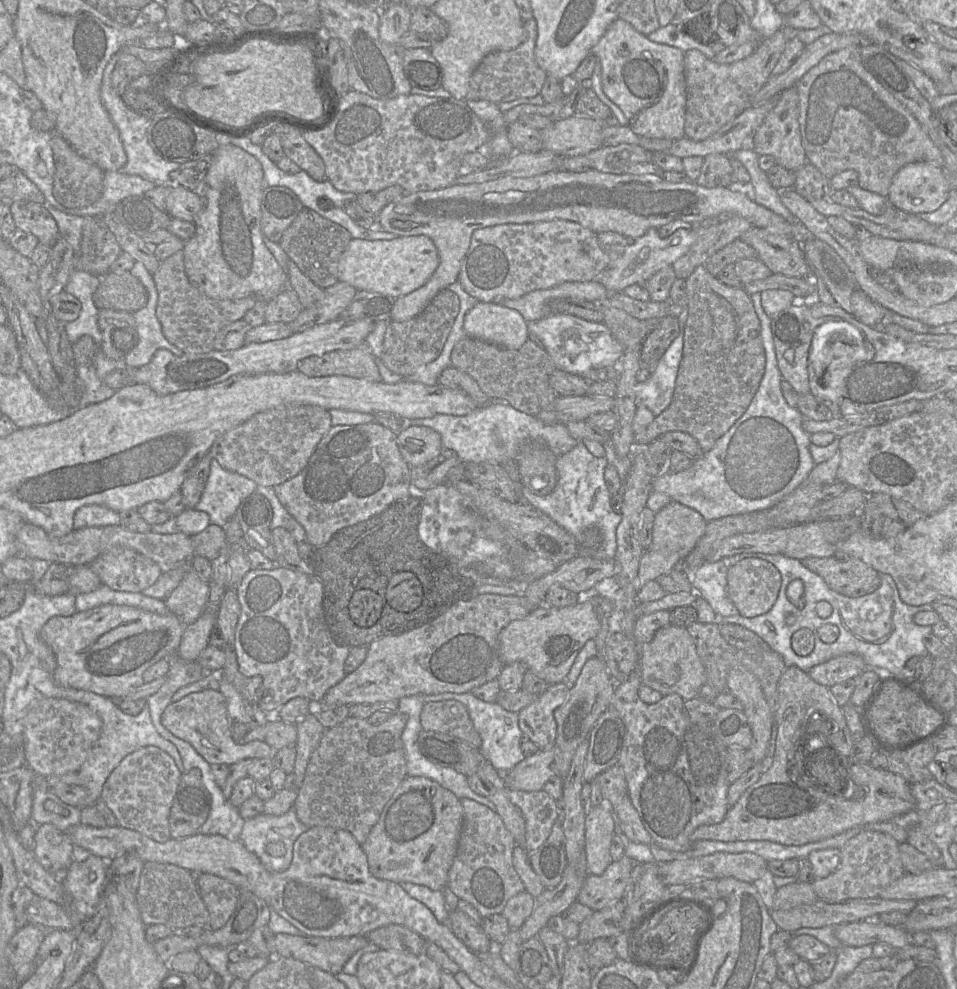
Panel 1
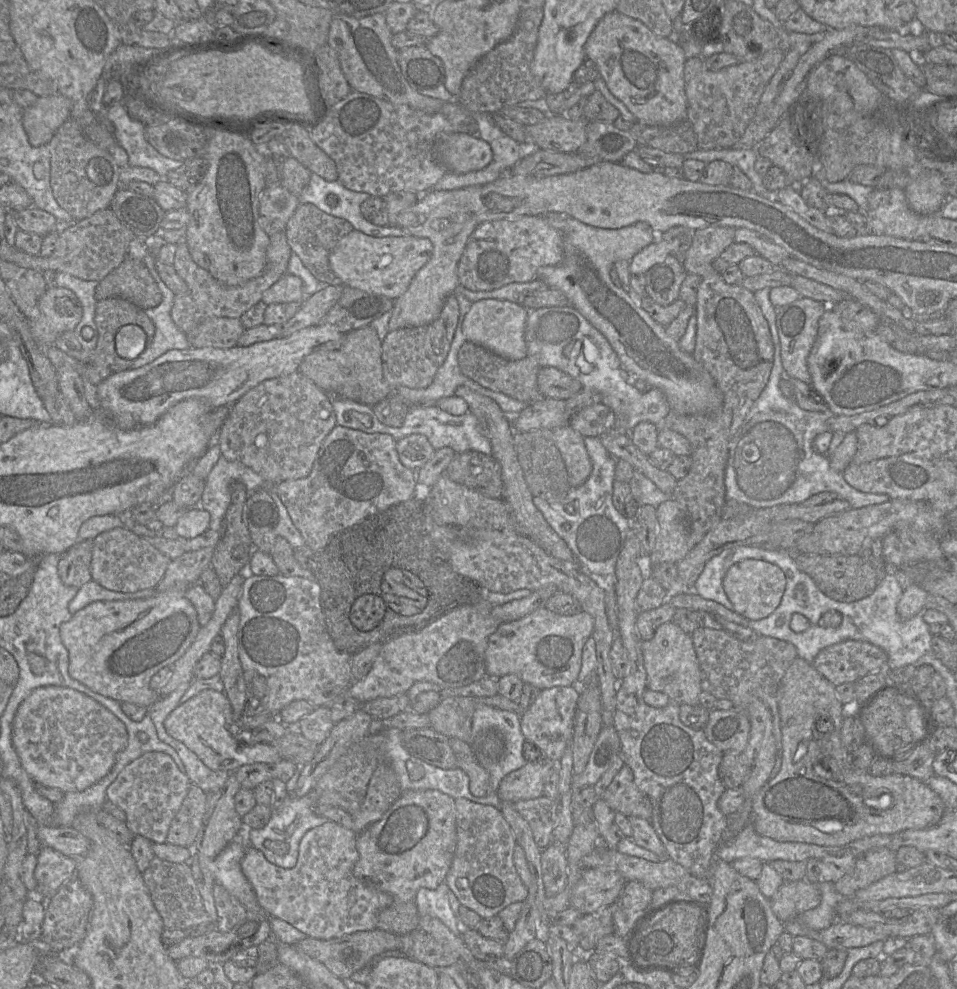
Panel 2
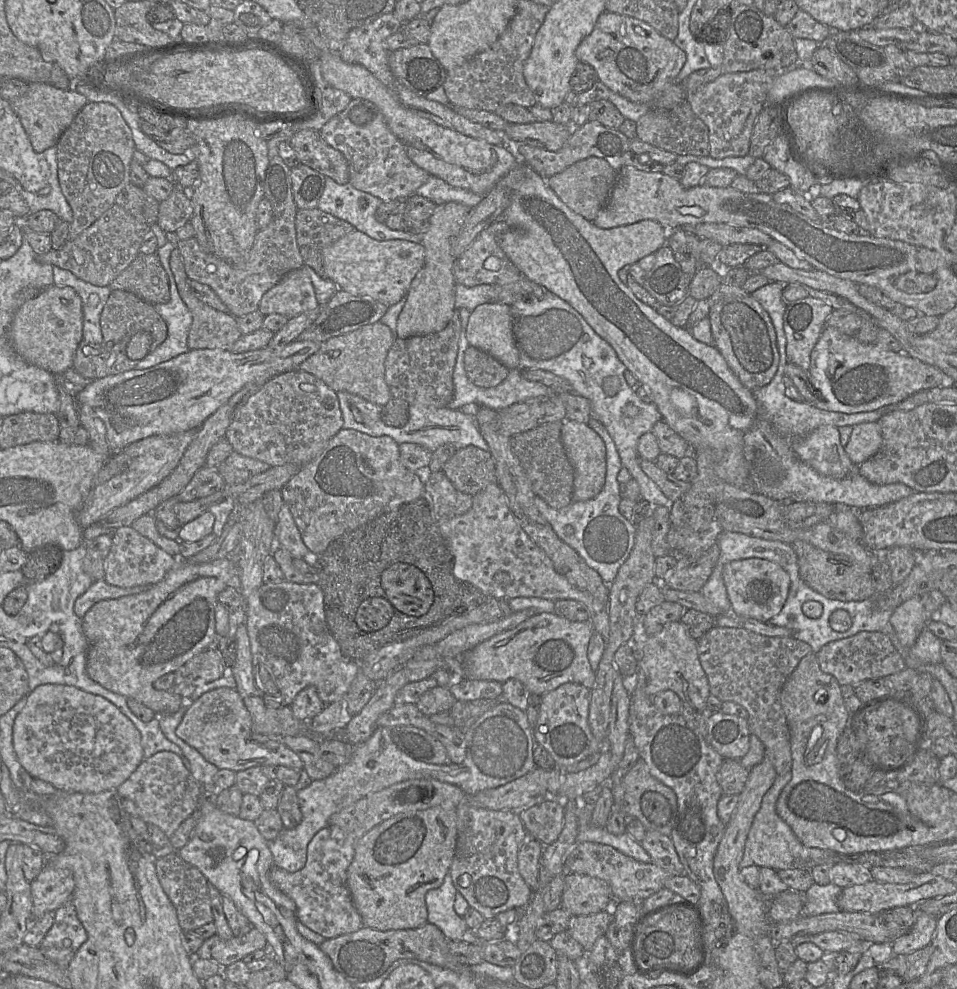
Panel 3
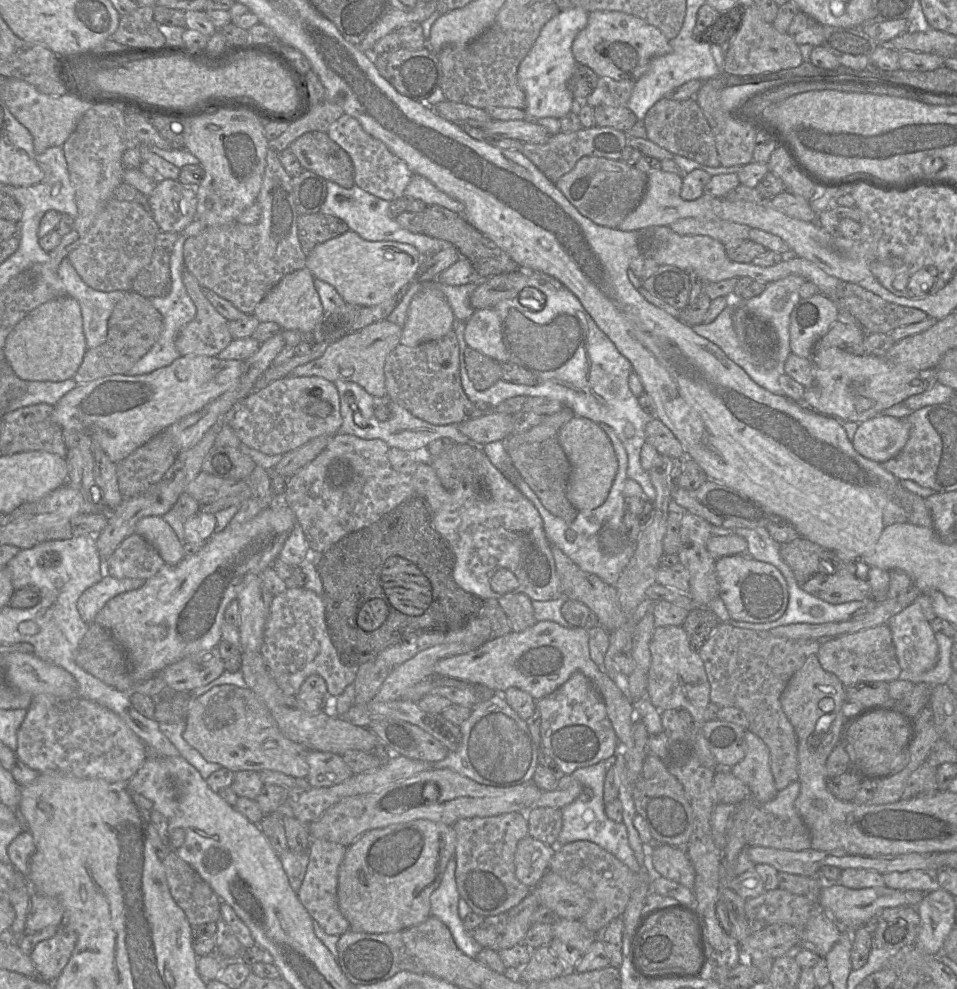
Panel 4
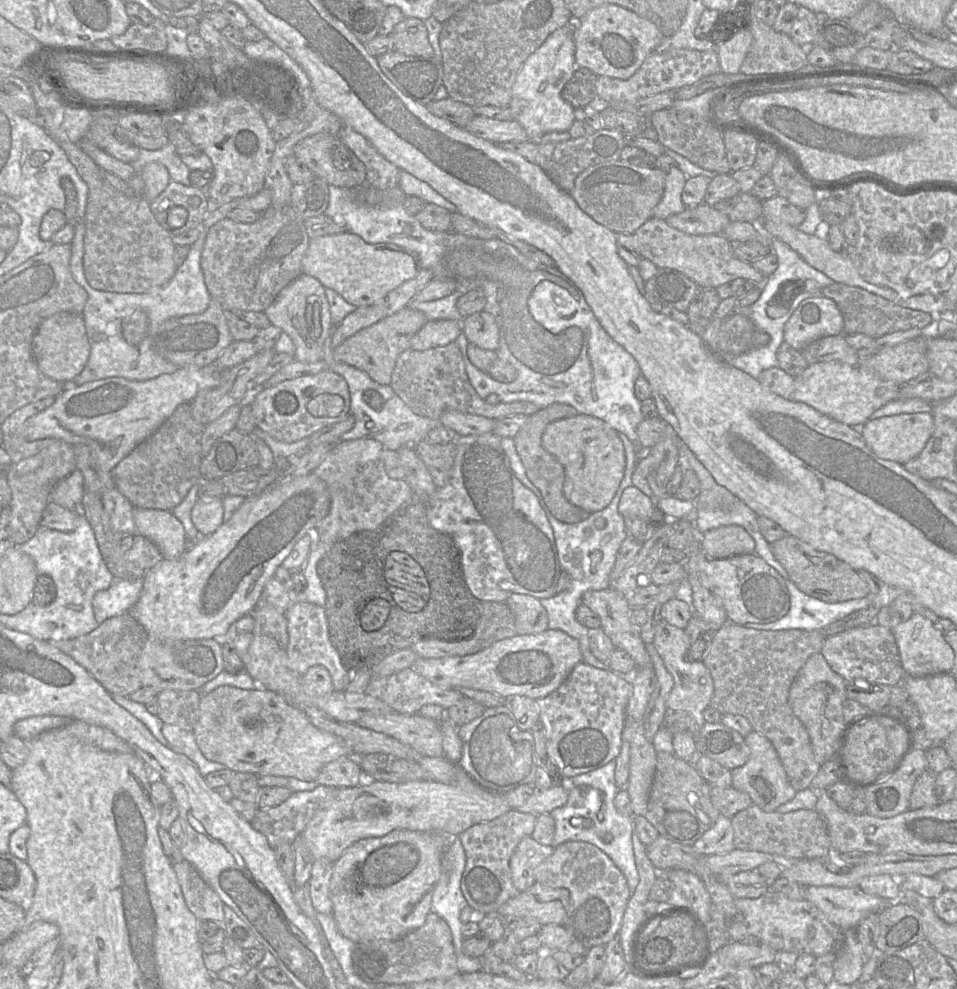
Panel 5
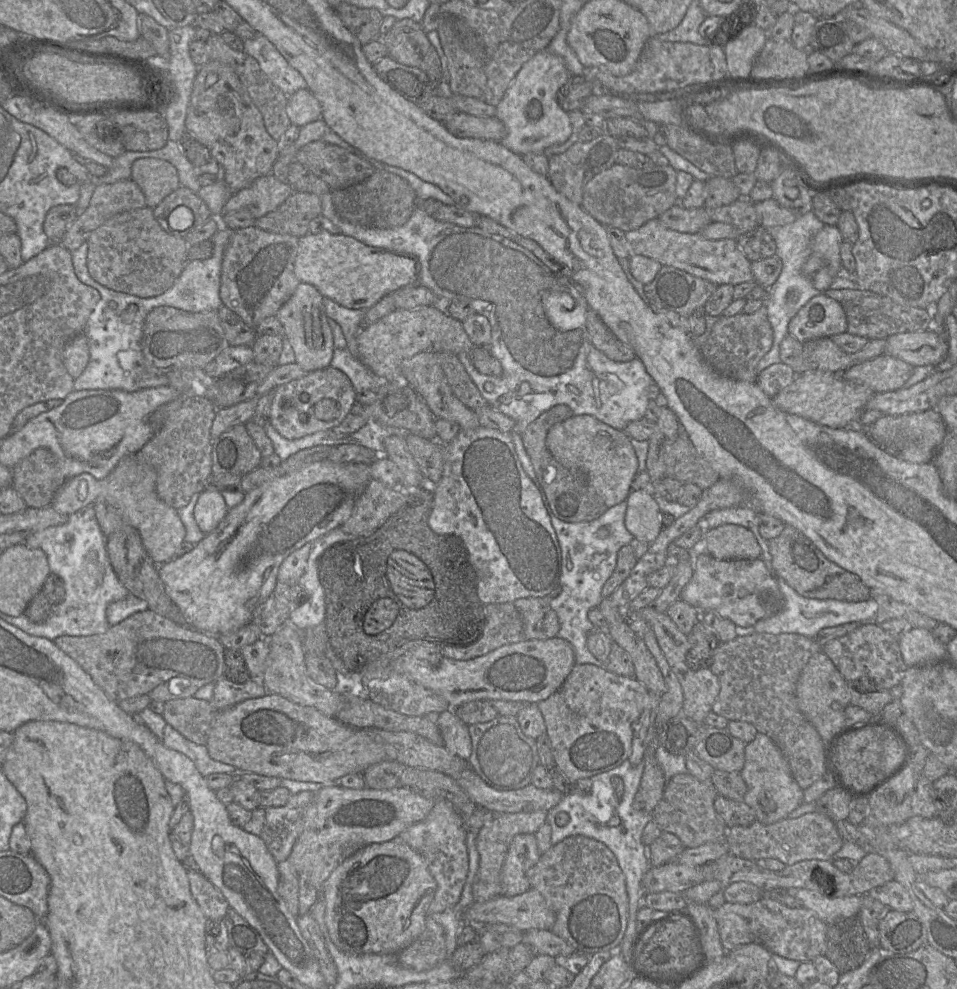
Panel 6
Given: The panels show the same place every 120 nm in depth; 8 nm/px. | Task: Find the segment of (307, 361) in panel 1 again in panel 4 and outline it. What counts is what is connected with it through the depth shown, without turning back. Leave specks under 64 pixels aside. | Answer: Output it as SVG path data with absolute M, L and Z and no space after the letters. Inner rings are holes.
M389 320L372 323L332 342L322 356L296 367L288 376L318 376L333 383L337 380L354 382L369 395L383 397L387 395L384 365L388 355L400 344L401 334L402 327Z

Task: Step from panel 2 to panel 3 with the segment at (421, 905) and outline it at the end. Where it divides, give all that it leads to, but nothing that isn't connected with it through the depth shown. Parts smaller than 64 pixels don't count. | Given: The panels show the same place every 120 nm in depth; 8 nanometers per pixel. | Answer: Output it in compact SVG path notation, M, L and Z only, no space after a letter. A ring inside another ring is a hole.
M447 873L442 885L437 889L429 890L425 895L427 923L437 926L448 940L480 946L482 940L467 926L464 918L455 912L456 893L452 877Z

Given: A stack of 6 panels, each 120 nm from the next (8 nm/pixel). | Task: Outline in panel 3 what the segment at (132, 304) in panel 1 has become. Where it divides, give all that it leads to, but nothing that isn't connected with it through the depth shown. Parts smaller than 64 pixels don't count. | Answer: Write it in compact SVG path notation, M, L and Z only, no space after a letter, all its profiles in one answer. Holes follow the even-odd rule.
M156 253L139 254L109 287L131 292L152 305L170 300L168 276Z

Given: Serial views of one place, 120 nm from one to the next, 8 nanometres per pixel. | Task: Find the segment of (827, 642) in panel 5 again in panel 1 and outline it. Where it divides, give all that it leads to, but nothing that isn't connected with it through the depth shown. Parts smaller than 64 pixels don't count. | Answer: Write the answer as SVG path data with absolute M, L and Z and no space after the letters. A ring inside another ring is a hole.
M845 654L814 666L808 674L818 684L830 688L848 679L856 679L867 668L861 656Z

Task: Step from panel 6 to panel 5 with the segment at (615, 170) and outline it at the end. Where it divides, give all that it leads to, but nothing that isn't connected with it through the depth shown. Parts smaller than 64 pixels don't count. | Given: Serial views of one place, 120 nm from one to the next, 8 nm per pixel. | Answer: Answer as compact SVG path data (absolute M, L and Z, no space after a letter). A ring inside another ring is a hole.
M617 160L589 167L578 175L574 188L569 192L579 207L597 223L615 233L634 234L635 231L652 217L654 207L663 196L666 171L660 168L647 168L630 164L627 160Z

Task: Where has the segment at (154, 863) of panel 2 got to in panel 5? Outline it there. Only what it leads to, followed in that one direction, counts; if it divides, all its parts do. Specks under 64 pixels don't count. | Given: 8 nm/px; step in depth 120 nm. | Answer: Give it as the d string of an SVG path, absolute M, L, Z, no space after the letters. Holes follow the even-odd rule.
M187 861L174 864L173 870L181 886L185 903L198 921L214 921L221 923L222 927L224 921L224 903L219 895L202 879L198 871Z

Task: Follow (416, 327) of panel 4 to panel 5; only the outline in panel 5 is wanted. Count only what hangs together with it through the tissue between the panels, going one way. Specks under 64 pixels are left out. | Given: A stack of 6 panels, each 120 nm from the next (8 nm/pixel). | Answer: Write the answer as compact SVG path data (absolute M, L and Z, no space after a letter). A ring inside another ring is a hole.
M428 320L412 337L410 348L417 351L424 351L454 342L463 331L462 324L463 321Z

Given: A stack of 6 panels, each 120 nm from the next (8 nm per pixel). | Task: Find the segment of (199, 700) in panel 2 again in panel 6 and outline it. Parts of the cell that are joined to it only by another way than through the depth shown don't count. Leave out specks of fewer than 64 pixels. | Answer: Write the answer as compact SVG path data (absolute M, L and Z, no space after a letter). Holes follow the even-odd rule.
M268 693L217 711L206 747L212 759L242 772L322 785L337 783L347 774L362 774L369 766L388 759L384 746L369 736L366 730L355 729L313 707L301 706L280 695Z

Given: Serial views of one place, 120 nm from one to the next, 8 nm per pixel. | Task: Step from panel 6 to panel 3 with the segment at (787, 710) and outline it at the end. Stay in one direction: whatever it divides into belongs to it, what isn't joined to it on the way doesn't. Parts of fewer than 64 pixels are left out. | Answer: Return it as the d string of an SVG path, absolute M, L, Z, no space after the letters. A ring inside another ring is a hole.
M714 626L697 639L697 651L700 664L707 675L710 693L722 702L734 702L744 707L748 713L747 723L750 733L757 736L765 746L765 756L771 760L777 775L791 772L790 731L781 706L780 693L800 660L812 652L811 646L792 636L765 636L743 627Z

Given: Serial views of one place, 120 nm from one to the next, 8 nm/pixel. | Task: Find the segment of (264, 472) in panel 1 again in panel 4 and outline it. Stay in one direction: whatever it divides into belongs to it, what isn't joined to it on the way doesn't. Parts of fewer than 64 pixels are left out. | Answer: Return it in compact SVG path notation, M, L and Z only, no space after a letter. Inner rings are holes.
M286 376L274 380L260 390L252 391L233 411L229 423L243 445L266 455L284 455L318 436L334 436L339 432L343 419L340 413L339 393L333 382L318 376ZM317 401L331 404L332 411L328 416L321 418L307 412Z

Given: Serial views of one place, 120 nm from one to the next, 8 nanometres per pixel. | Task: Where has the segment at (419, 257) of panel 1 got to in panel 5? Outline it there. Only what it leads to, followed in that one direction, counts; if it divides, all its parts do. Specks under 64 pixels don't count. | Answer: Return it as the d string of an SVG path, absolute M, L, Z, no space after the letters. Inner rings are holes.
M348 231L309 238L308 249L302 259L303 274L316 278L325 288L334 290L356 307L373 305L404 282L415 278L421 269L419 257L415 252L391 243L368 244L358 235Z

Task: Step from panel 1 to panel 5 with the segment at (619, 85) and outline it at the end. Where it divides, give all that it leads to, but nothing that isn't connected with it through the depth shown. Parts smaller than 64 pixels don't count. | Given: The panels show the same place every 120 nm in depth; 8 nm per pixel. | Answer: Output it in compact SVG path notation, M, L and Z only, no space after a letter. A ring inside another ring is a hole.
M603 4L574 22L575 62L597 76L626 80L655 51L664 35L651 21L616 4Z

